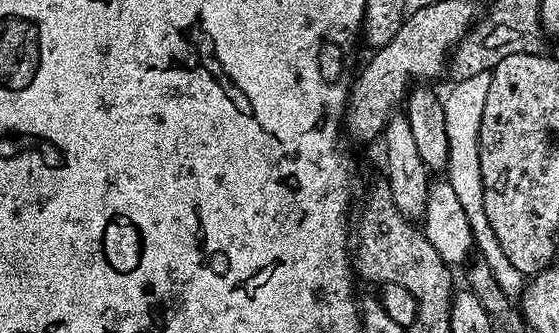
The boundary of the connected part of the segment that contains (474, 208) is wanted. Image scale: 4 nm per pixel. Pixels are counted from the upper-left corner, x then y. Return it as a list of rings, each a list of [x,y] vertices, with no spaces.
[[[490,73],[469,76],[469,80],[454,83],[447,96],[442,99],[444,108],[445,132],[448,136],[448,158],[445,167],[445,181],[449,183],[454,195],[465,210],[465,217],[472,229],[474,249],[478,257],[489,266],[497,284],[501,286],[508,298],[515,300],[523,293],[525,275],[517,272],[513,264],[509,264],[509,256],[501,252],[501,244],[497,244],[497,236],[493,236],[493,228],[489,228],[489,216],[485,216],[483,208],[483,185],[480,178],[478,132],[481,130],[481,116],[485,109],[485,100],[491,83]]]

